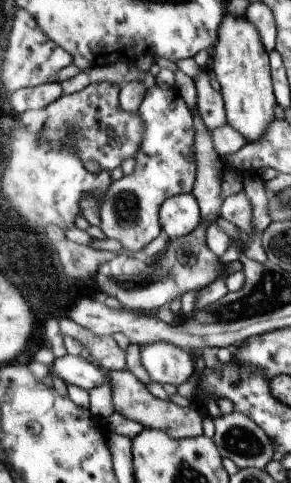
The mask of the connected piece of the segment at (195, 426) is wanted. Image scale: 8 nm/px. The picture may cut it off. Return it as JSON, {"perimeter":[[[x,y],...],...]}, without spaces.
{"perimeter":[[[111,371],[111,387],[114,408],[128,420],[138,422],[144,429],[162,429],[175,439],[196,438],[204,434],[202,430],[202,420],[204,420],[204,411],[201,408],[186,408],[178,406],[170,401],[161,400],[148,392],[146,384],[142,384],[132,372]]]}

